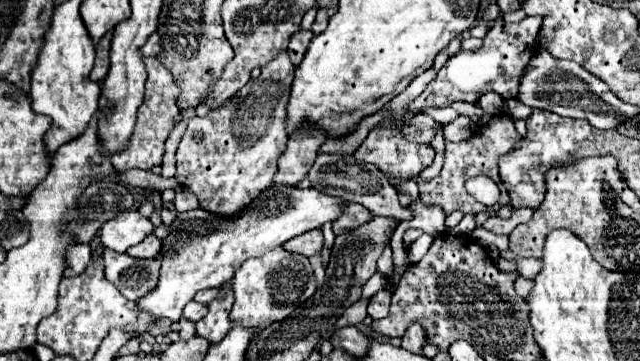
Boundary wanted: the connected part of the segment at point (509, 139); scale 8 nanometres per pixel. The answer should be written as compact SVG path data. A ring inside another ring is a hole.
M495 117L487 127L483 127L471 139L461 141L461 143L447 143L447 147L445 147L445 165L443 165L441 173L435 179L431 179L431 181L419 181L419 177L413 177L417 181L417 185L419 185L419 193L421 193L423 203L439 205L447 215L453 213L453 211L463 211L463 213L481 213L481 211L487 211L487 207L481 205L481 203L477 203L467 193L467 189L465 189L465 181L469 177L477 177L477 175L491 177L497 183L497 187L501 191L499 207L505 205L505 203L509 203L509 193L507 193L507 189L503 187L503 183L499 179L497 159L501 155L509 153L519 139L521 139L521 135L515 131L515 125L513 125L511 117Z

